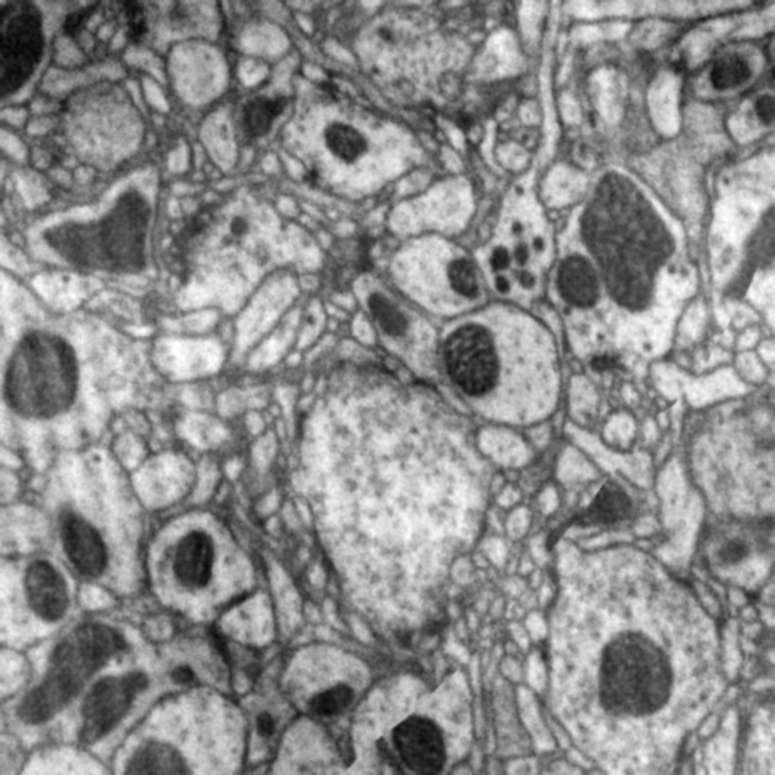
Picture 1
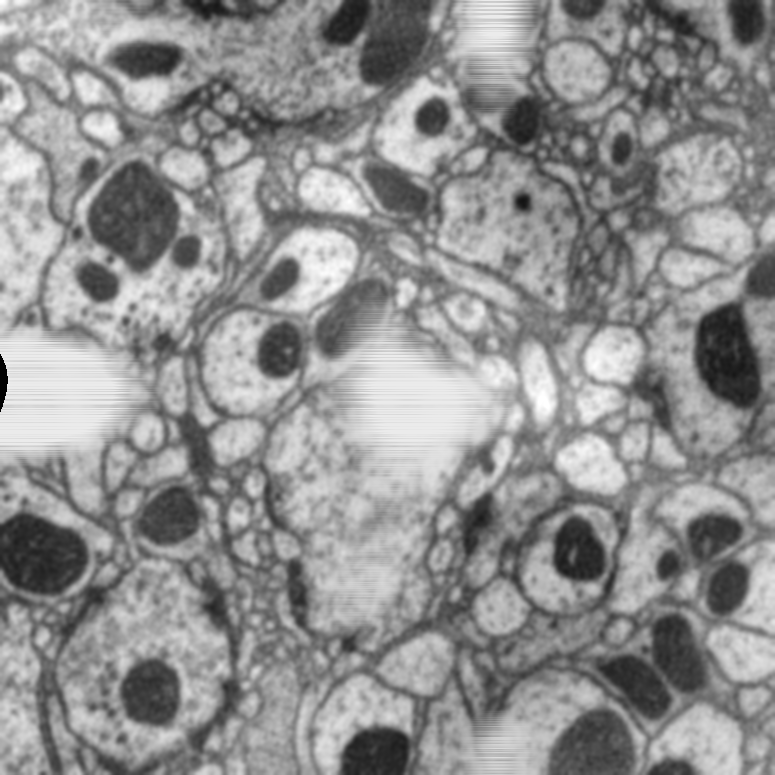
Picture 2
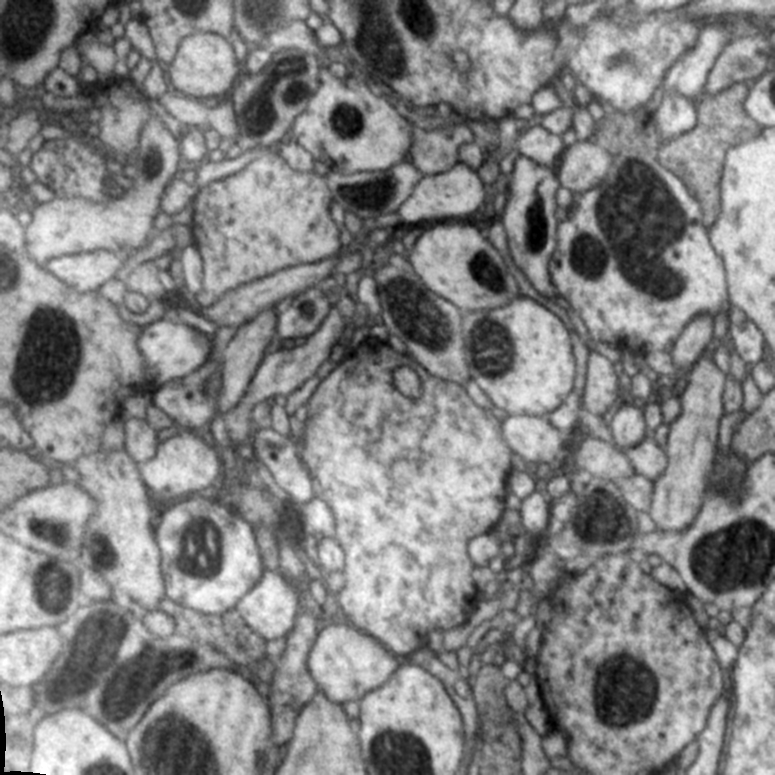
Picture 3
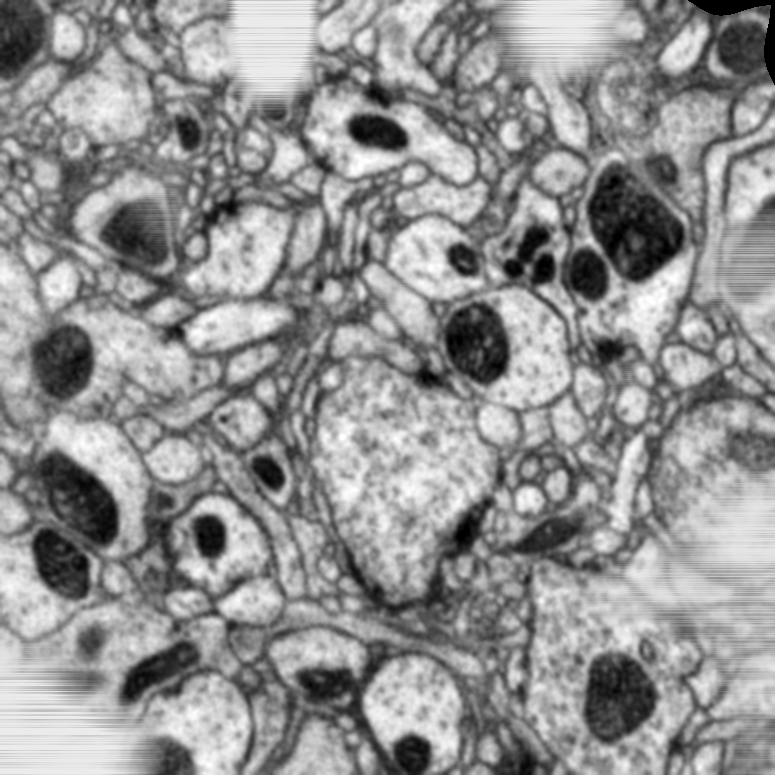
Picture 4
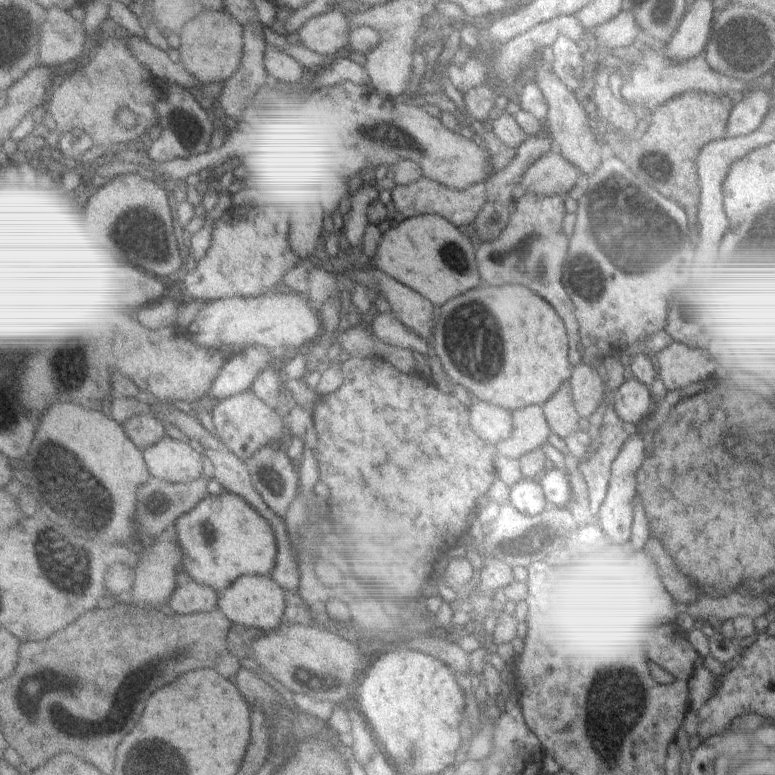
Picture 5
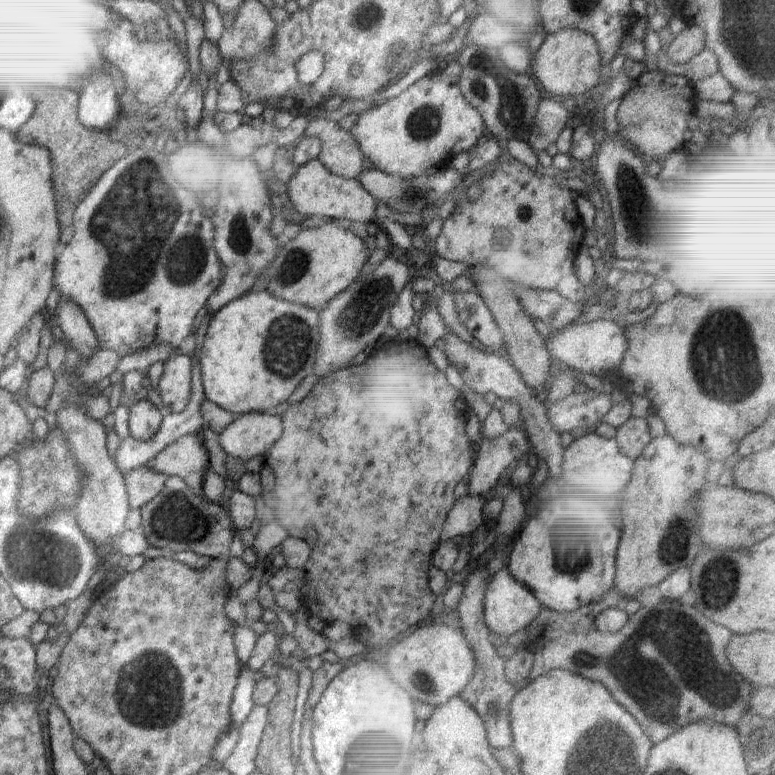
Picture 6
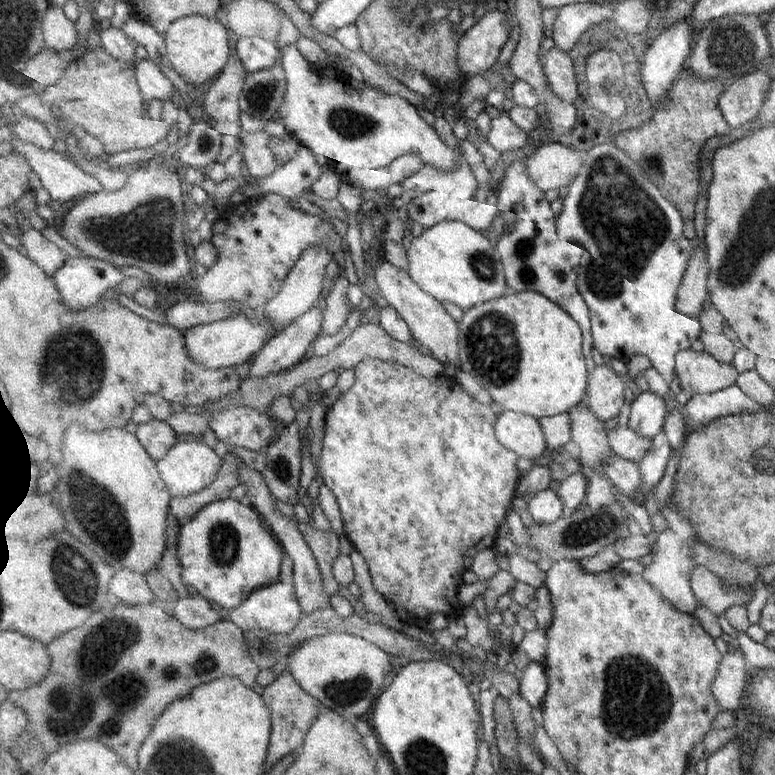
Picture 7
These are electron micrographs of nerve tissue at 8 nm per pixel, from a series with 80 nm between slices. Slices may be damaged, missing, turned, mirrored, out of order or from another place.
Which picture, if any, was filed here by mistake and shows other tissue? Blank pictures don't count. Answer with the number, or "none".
none

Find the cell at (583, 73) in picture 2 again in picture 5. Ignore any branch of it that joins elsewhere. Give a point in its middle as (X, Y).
(213, 44)

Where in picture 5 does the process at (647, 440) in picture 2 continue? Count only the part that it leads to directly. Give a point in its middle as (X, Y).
(145, 431)

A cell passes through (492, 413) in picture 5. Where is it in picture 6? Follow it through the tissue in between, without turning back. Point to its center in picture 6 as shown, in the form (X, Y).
(250, 434)

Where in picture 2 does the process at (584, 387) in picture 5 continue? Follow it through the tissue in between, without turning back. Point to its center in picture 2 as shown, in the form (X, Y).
(170, 390)

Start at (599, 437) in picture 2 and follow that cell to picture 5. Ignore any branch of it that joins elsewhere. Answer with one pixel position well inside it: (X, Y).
(173, 460)

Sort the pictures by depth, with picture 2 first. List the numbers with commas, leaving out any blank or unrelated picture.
2, 3, 6, 1, 7, 4, 5

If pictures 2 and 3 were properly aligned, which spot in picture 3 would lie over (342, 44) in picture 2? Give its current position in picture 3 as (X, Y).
(432, 44)

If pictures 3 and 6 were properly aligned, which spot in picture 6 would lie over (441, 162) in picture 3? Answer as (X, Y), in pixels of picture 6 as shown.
(333, 162)

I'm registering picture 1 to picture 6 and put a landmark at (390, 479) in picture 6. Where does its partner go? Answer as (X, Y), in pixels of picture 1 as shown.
(372, 494)

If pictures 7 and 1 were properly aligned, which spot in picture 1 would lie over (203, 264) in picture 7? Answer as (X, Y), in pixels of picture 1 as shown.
(177, 274)

